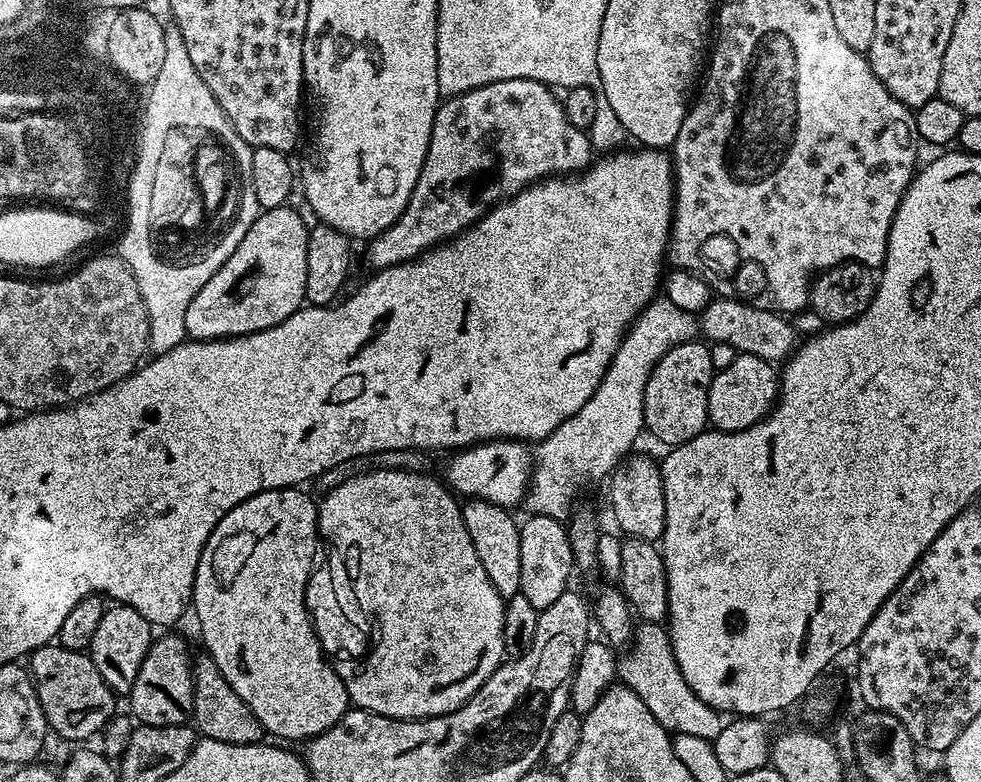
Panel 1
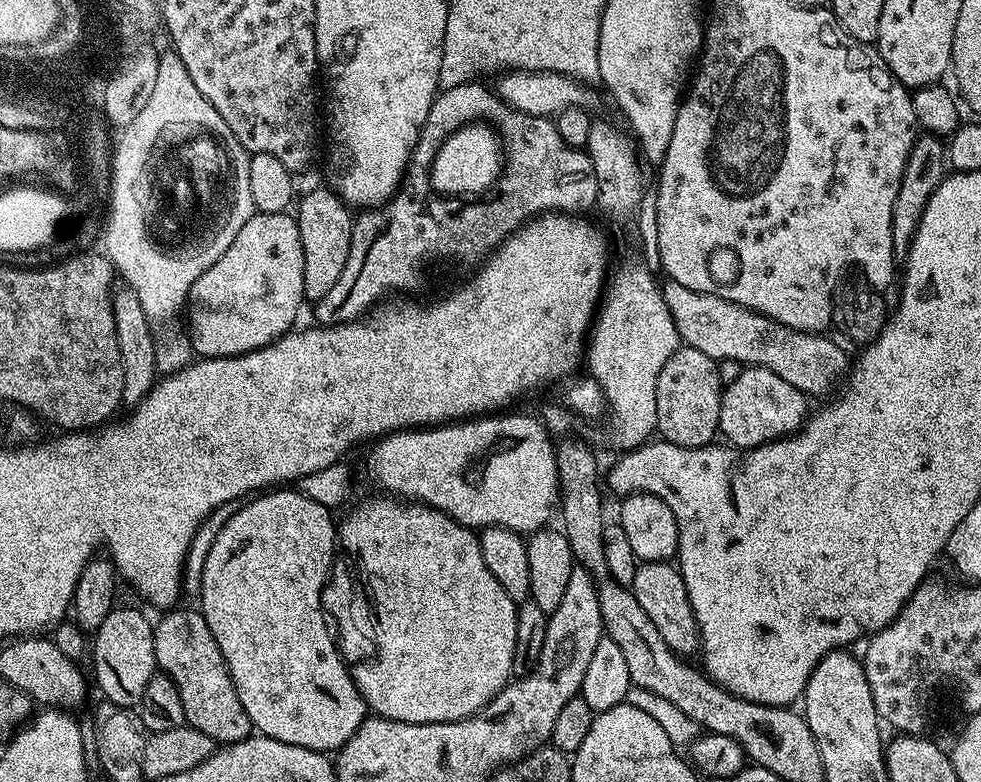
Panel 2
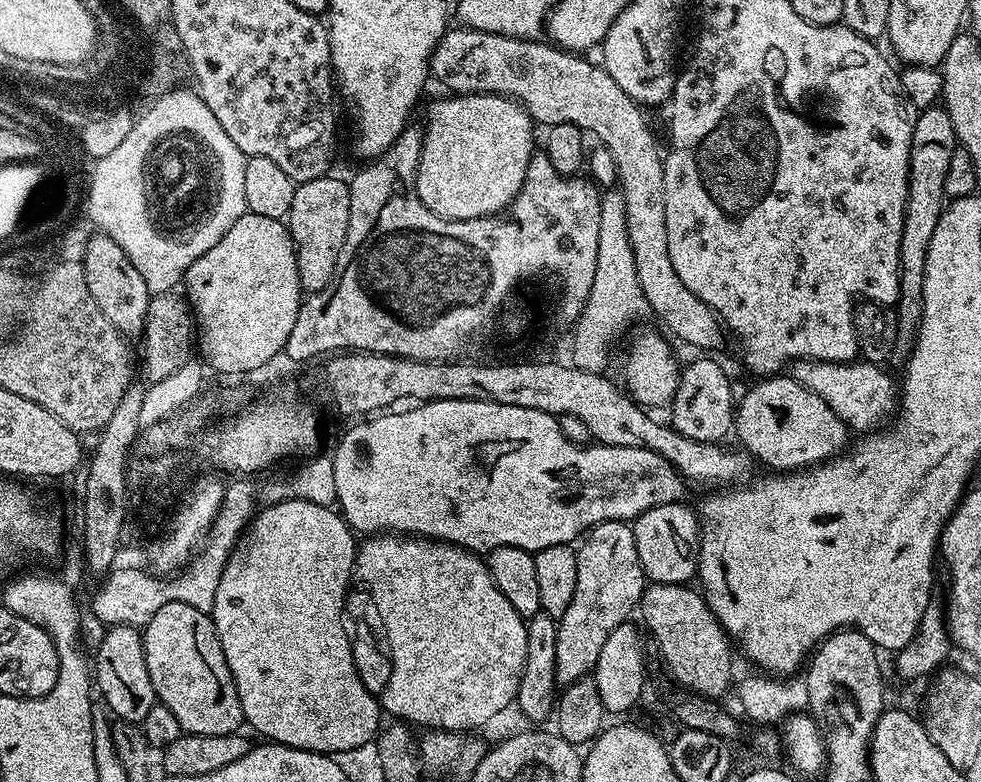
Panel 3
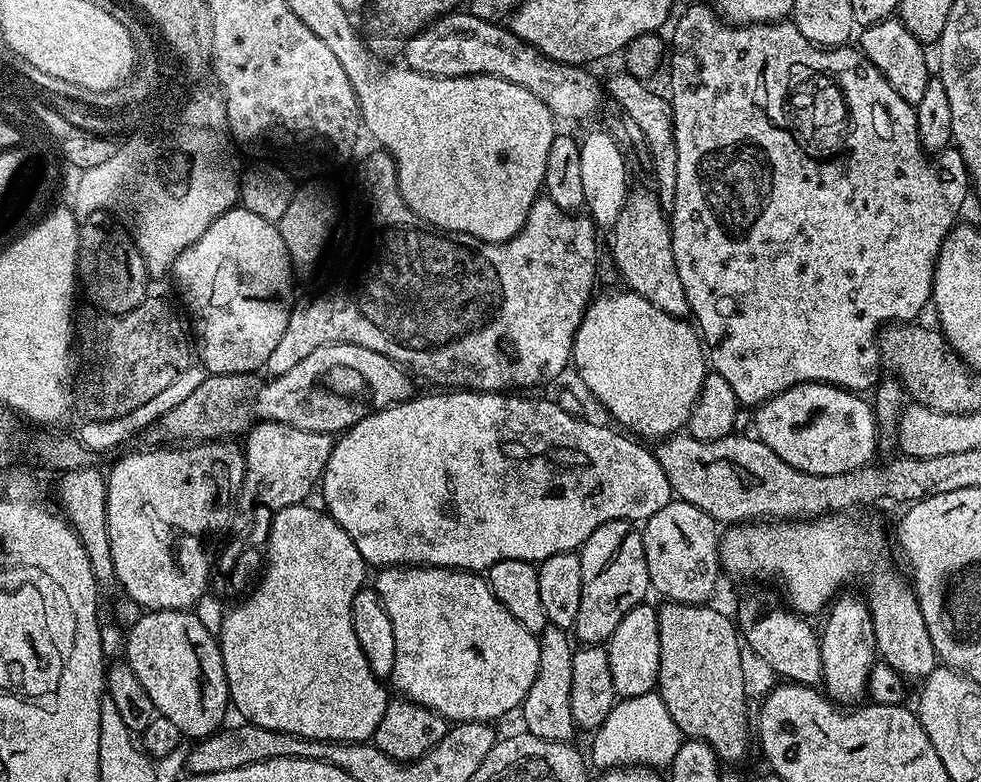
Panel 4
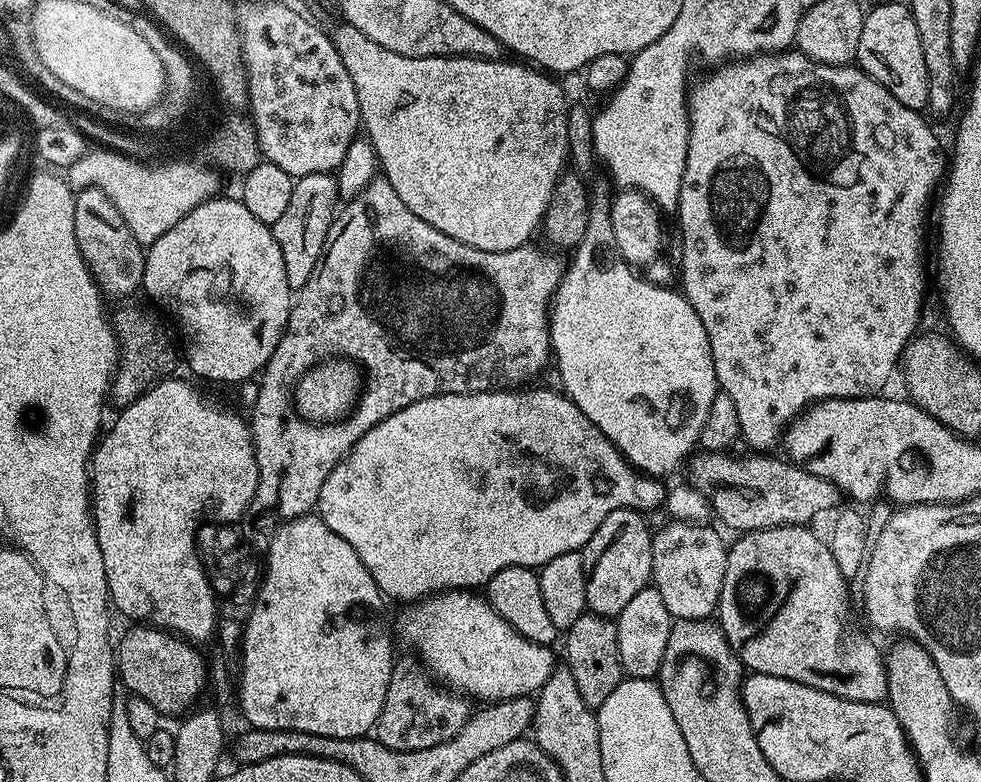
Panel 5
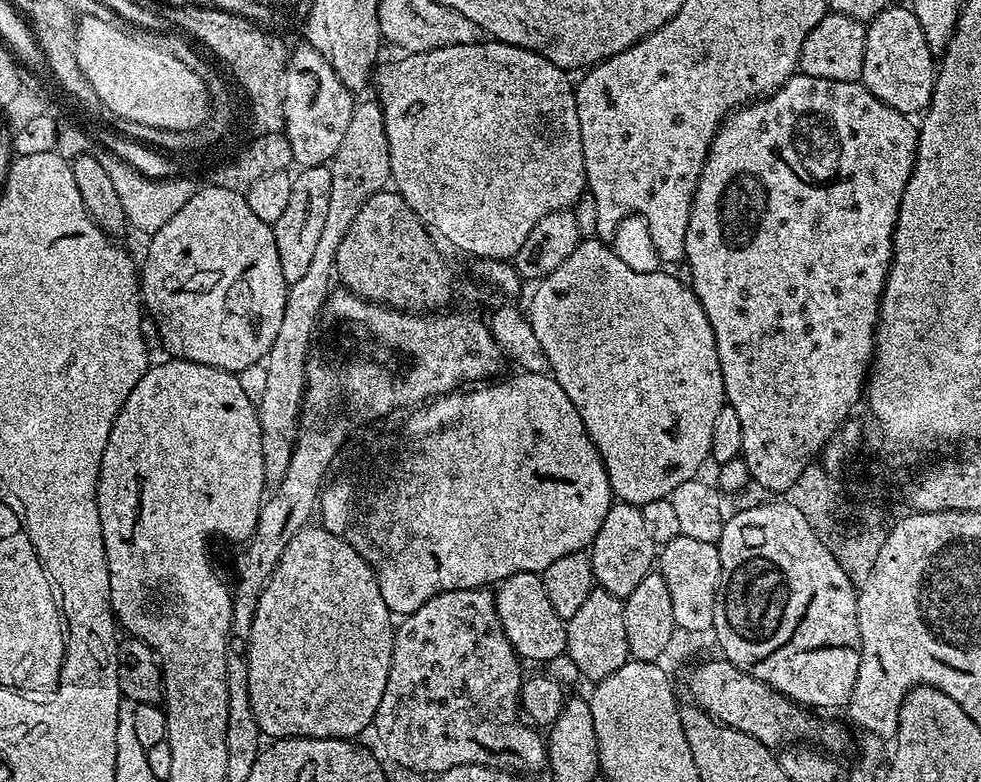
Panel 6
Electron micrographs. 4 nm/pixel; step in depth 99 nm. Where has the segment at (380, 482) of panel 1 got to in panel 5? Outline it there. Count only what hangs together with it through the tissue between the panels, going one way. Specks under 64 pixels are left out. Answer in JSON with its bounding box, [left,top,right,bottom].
[404,590,546,702]

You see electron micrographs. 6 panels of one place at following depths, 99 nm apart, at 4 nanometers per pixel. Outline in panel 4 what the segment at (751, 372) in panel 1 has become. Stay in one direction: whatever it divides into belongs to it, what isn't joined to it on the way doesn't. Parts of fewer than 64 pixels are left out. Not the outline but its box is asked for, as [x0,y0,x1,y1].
[754,384,876,476]

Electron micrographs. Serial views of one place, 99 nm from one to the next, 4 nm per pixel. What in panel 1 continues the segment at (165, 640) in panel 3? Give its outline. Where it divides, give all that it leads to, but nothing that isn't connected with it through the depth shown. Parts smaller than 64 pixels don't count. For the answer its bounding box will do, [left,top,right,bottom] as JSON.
[192,654,265,744]

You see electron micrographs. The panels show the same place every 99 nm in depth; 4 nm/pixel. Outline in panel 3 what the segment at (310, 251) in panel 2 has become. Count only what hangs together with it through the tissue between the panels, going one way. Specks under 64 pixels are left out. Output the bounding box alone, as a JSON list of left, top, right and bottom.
[286,174,350,294]

